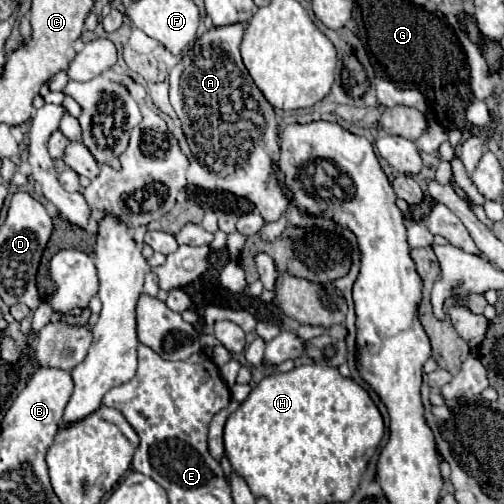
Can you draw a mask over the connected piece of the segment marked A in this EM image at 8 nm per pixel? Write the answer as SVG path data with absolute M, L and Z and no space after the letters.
M231 23L231 25L207 29L201 35L201 39L195 41L193 57L189 51L173 67L171 77L169 77L171 81L169 95L171 95L171 105L183 123L183 133L185 133L191 153L205 169L209 169L217 187L233 195L249 199L259 209L263 219L271 223L271 221L277 221L287 209L287 197L277 179L279 129L277 129L277 119L275 119L275 111L271 103L259 91L247 67L243 65L243 59L239 53L243 31L245 31L243 23Z

